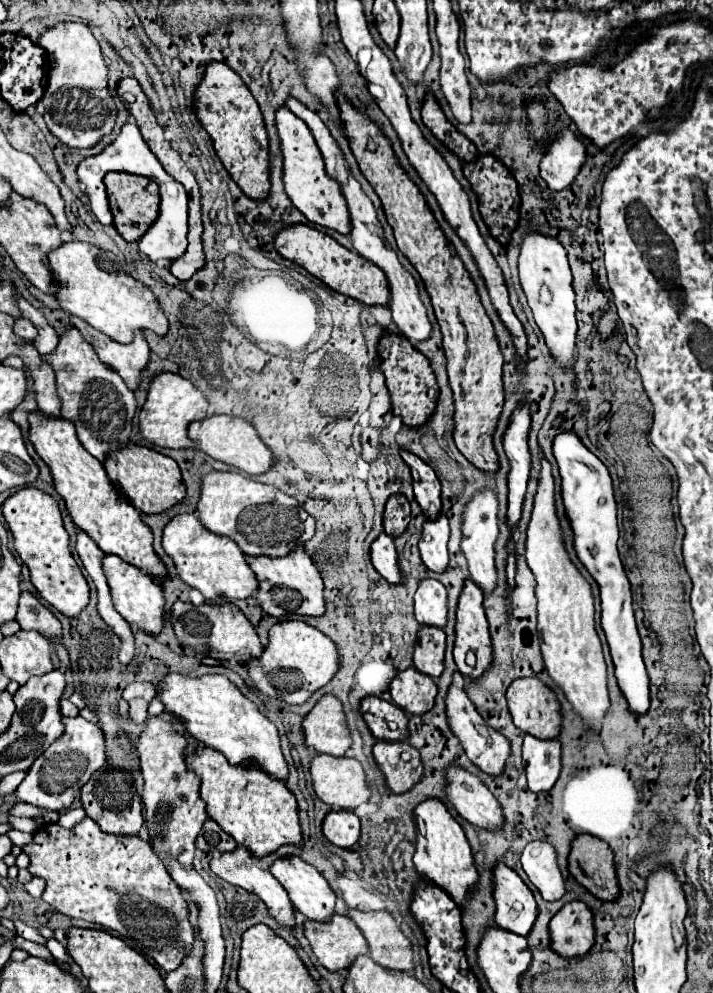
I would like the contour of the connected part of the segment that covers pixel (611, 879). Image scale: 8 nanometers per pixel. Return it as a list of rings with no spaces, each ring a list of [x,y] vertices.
[[[578,834],[572,840],[568,870],[598,900],[616,900],[618,882],[614,856],[608,844],[600,838]]]

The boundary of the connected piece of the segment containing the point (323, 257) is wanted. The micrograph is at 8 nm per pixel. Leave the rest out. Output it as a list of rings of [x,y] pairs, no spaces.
[[[306,224],[286,226],[274,236],[274,248],[282,258],[296,262],[304,270],[308,270],[312,276],[316,276],[318,280],[328,284],[332,290],[336,290],[344,296],[356,298],[364,304],[388,304],[388,300],[390,300],[386,276],[378,266],[374,266],[372,262],[364,260],[362,256],[346,250],[334,238],[330,238],[328,234],[324,234],[316,228],[310,228]]]

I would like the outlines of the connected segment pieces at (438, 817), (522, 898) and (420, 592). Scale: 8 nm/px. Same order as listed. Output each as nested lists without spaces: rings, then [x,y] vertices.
[[[428,798],[414,808],[414,826],[416,826],[414,864],[418,874],[422,874],[424,880],[444,888],[452,896],[452,900],[456,900],[456,904],[460,906],[460,900],[464,900],[464,892],[468,892],[468,888],[476,884],[476,876],[478,876],[470,846],[466,842],[460,824],[450,816],[442,800]]]
[[[502,860],[492,870],[492,898],[496,904],[496,924],[526,936],[538,916],[536,902],[522,878]]]
[[[432,578],[420,580],[414,596],[414,612],[420,624],[442,628],[446,624],[446,614],[448,614],[446,588]]]

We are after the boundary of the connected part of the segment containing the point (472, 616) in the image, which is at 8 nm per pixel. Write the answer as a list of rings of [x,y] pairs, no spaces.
[[[464,580],[464,588],[458,596],[458,606],[456,606],[456,642],[454,642],[454,660],[458,670],[464,676],[476,678],[484,668],[490,664],[490,636],[488,636],[488,622],[484,616],[482,608],[484,592],[474,584],[474,580]]]

